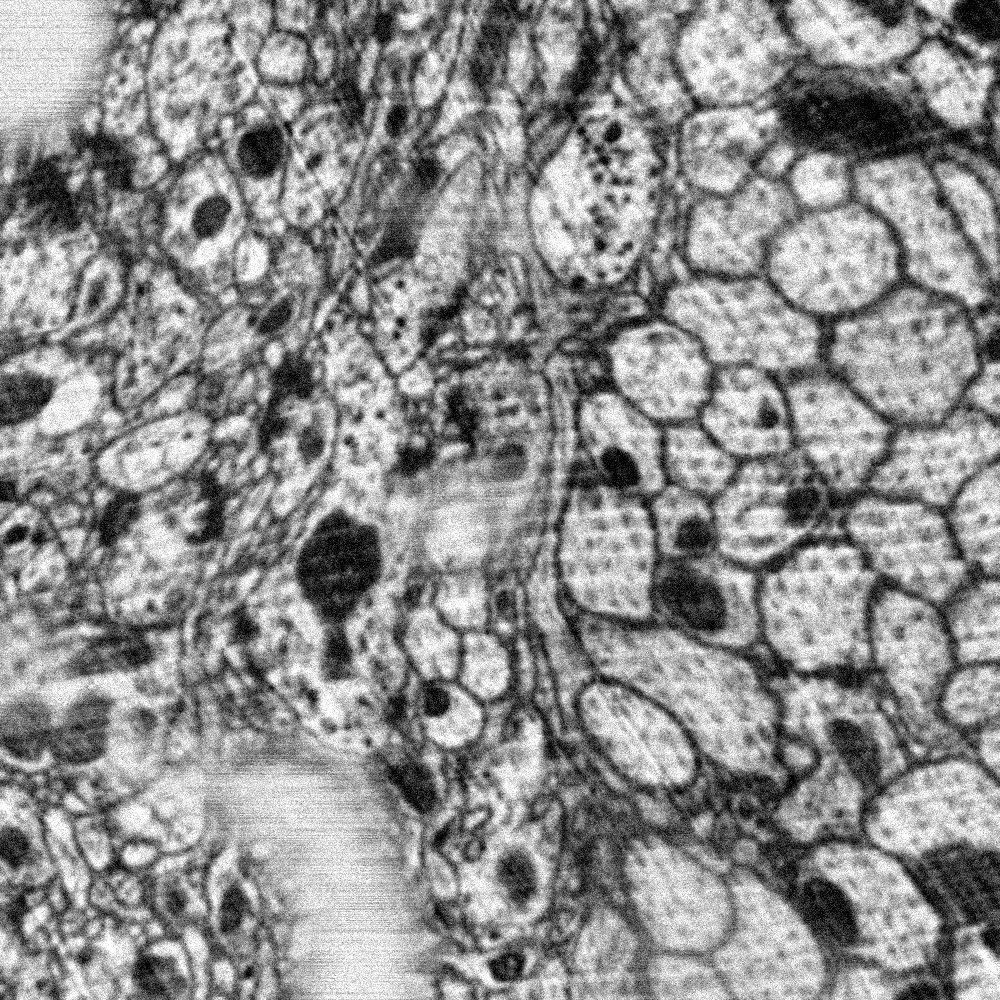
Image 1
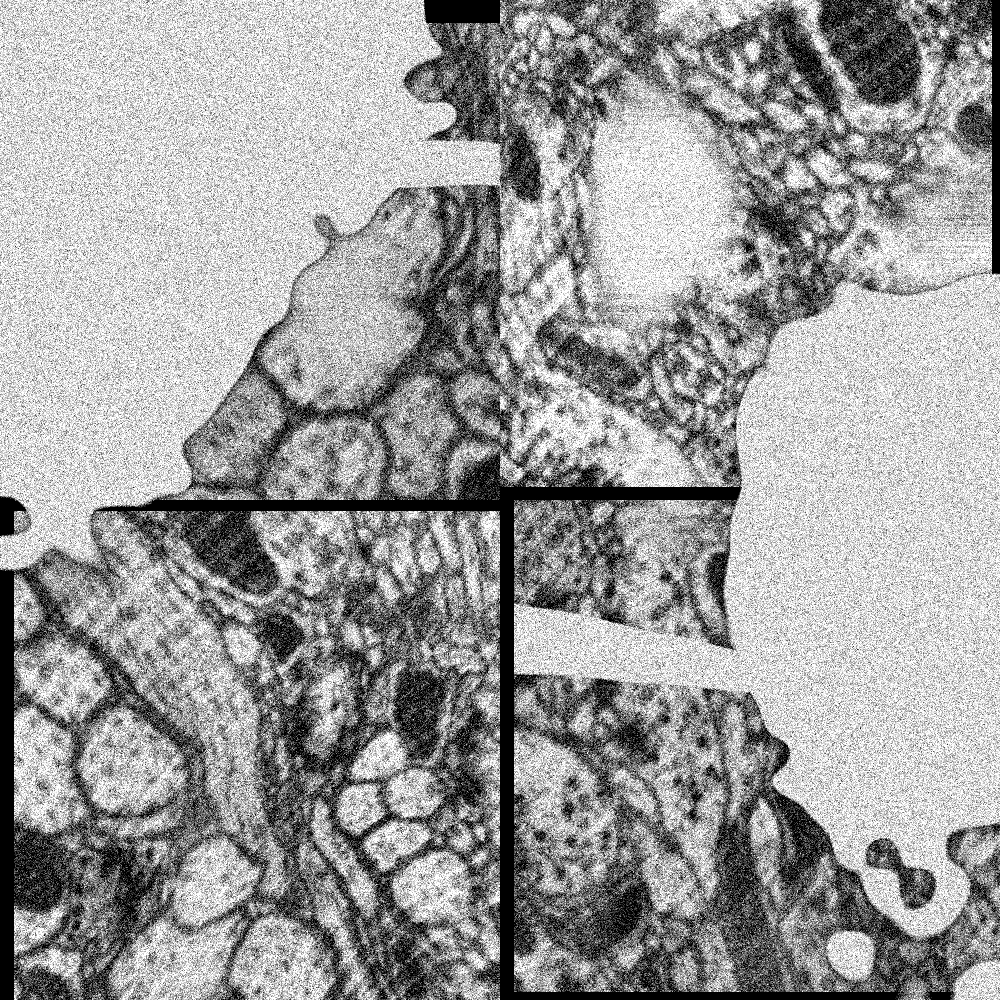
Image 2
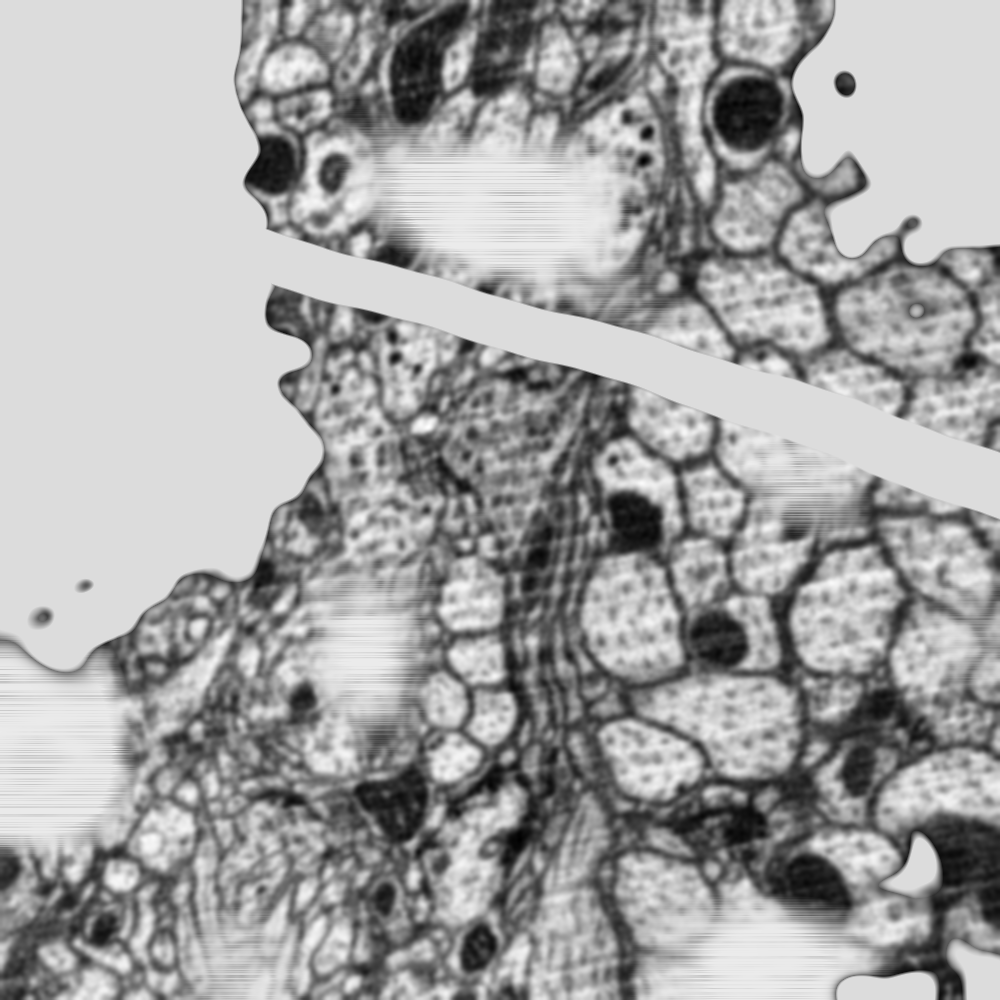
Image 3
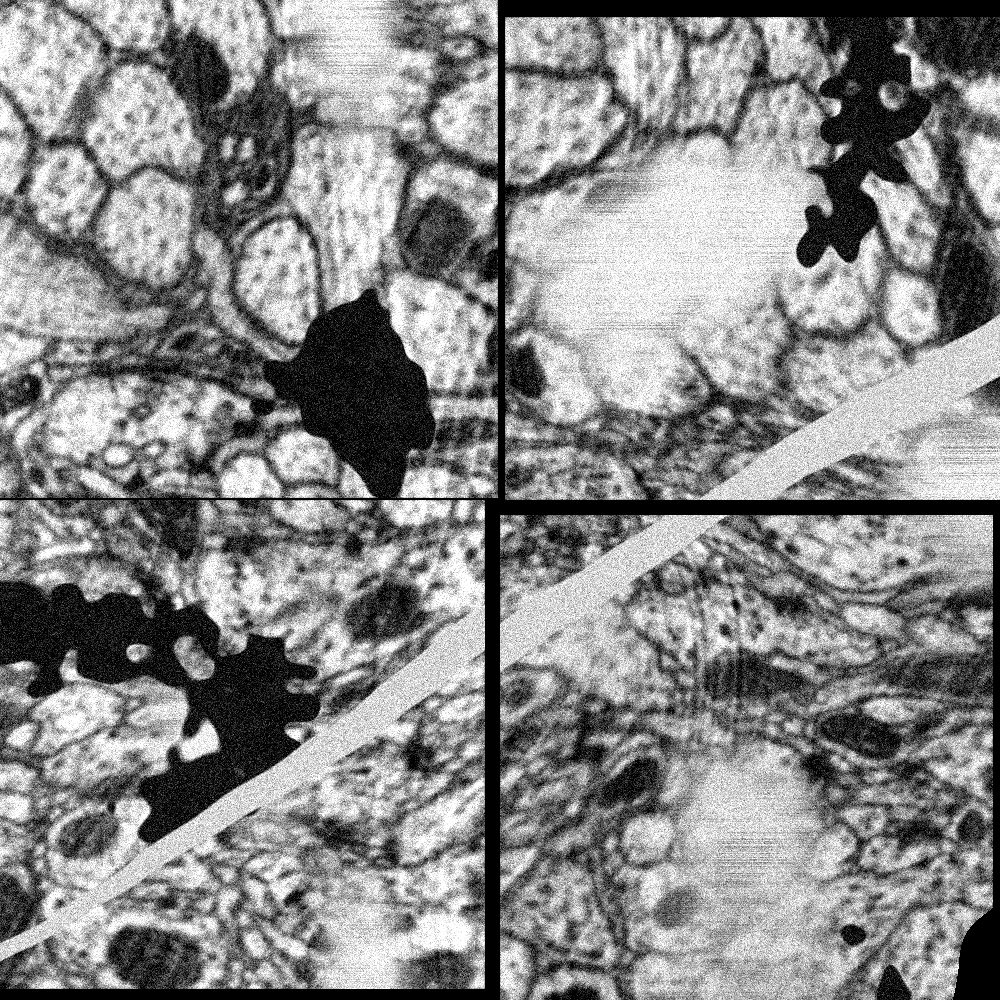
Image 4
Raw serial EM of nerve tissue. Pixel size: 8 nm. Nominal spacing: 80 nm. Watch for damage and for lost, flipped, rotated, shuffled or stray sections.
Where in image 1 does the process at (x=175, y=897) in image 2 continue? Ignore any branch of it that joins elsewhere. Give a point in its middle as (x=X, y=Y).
(x=639, y=741)

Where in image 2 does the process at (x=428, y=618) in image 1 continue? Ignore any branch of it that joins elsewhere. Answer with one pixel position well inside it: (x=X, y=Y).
(x=416, y=793)

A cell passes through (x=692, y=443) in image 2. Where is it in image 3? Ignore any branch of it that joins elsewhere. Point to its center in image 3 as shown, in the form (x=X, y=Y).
(x=311, y=374)

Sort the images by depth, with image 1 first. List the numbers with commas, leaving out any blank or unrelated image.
1, 4, 3, 2

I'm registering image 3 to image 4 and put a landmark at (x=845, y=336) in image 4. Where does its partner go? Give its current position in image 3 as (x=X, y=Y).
(x=778, y=207)

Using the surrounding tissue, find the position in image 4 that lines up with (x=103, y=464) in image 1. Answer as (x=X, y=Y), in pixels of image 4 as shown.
(x=394, y=865)

